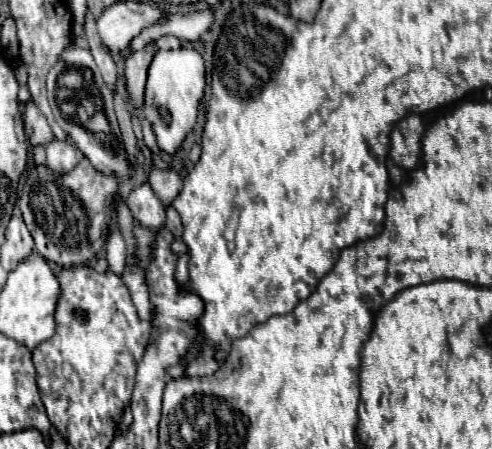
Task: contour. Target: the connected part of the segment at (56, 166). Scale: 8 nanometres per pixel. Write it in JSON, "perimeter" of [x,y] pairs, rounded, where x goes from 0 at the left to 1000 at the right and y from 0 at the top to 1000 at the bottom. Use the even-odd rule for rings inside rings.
{"perimeter":[[[104,312],[96,325],[96,370],[112,383],[140,383],[161,361],[161,339],[144,312]]]}

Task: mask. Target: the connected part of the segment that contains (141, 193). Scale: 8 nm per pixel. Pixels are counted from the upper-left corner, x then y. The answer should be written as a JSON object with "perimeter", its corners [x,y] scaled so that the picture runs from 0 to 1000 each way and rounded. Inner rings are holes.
{"perimeter":[[[303,405],[287,410],[283,419],[274,419],[262,432],[258,459],[262,459],[270,486],[283,490],[295,508],[311,508],[311,512],[331,508],[331,499],[335,499],[335,459],[327,454],[327,445],[319,445]]]}

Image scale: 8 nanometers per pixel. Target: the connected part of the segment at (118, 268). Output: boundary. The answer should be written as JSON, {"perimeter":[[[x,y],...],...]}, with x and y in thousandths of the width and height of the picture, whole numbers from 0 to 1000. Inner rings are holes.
{"perimeter":[[[230,512],[222,535],[217,535],[217,588],[222,588],[222,606],[246,615],[254,601],[254,570],[258,570],[258,552],[254,552],[254,535],[246,526],[242,512]]]}

